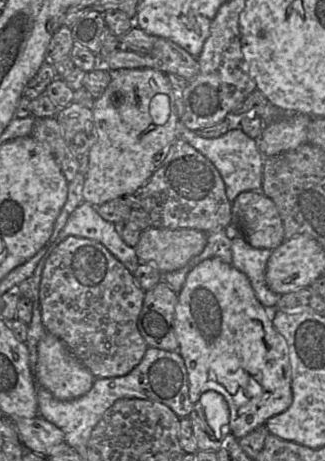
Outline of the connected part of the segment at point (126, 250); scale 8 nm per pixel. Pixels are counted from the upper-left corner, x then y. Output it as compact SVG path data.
M82 202L69 216L64 228L50 245L55 248L69 236L97 241L105 246L128 270L134 273L140 265L135 249L121 238L119 227L104 220L96 207Z

